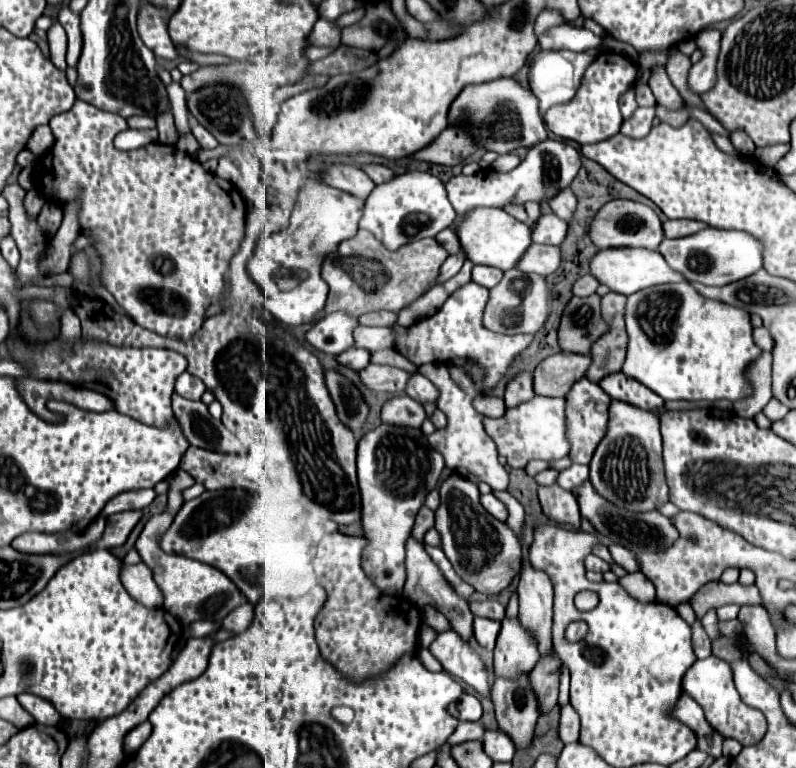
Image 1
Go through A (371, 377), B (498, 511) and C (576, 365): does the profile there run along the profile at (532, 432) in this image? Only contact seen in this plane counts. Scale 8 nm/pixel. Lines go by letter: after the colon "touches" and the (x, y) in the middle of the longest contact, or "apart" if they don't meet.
A: apart
B: apart
C: touches (550, 396)

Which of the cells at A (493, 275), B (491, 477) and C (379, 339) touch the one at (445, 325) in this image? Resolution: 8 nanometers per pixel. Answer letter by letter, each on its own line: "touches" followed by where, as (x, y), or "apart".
A: touches (480, 284)
B: touches (432, 362)
C: touches (394, 337)

